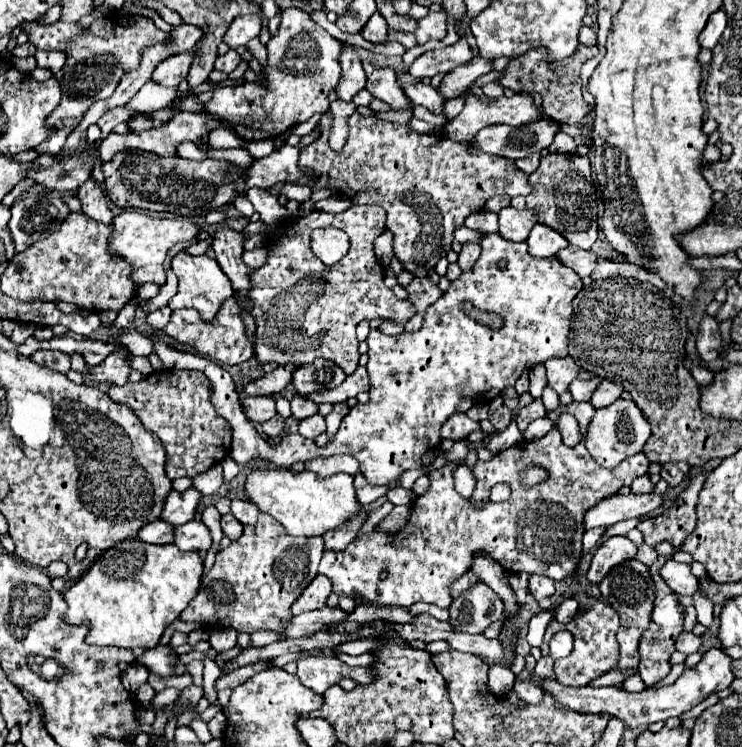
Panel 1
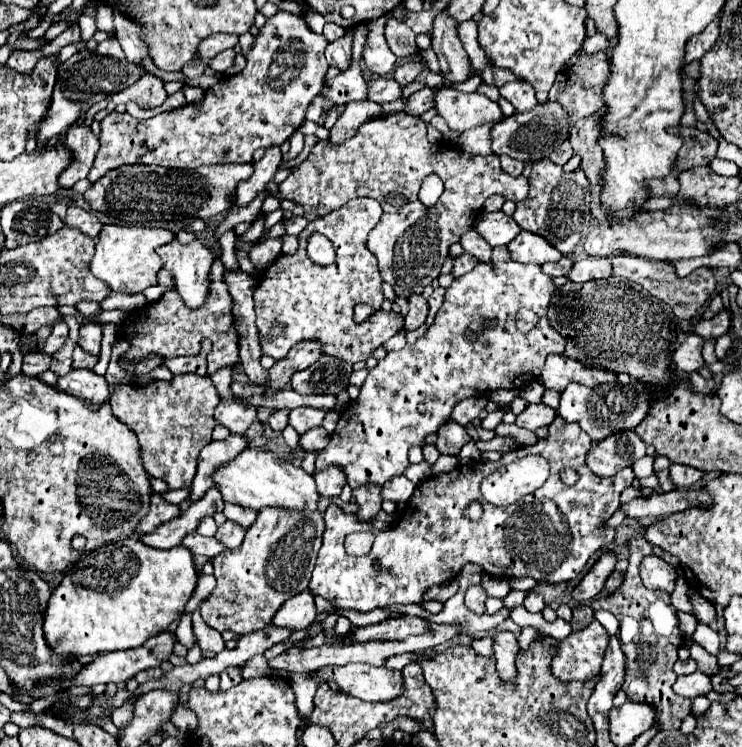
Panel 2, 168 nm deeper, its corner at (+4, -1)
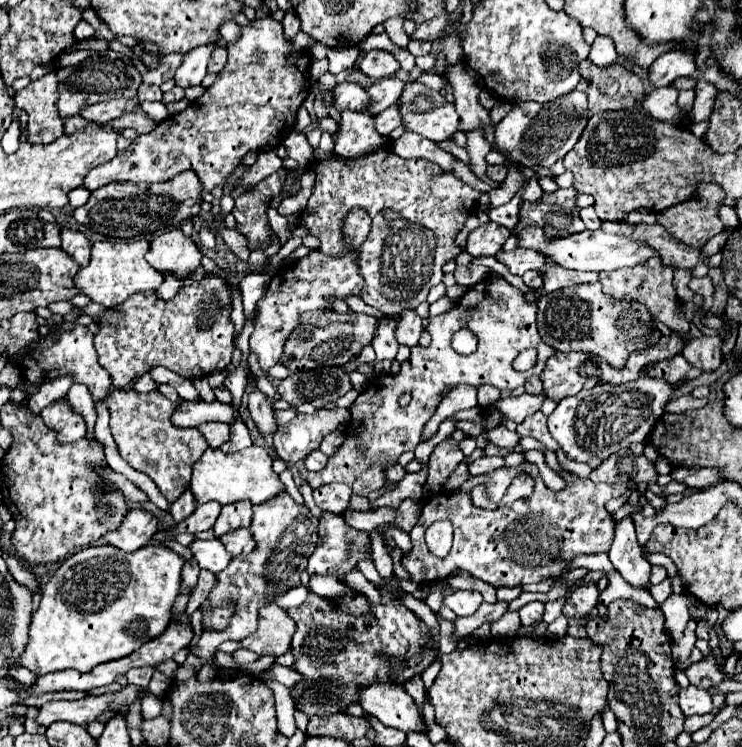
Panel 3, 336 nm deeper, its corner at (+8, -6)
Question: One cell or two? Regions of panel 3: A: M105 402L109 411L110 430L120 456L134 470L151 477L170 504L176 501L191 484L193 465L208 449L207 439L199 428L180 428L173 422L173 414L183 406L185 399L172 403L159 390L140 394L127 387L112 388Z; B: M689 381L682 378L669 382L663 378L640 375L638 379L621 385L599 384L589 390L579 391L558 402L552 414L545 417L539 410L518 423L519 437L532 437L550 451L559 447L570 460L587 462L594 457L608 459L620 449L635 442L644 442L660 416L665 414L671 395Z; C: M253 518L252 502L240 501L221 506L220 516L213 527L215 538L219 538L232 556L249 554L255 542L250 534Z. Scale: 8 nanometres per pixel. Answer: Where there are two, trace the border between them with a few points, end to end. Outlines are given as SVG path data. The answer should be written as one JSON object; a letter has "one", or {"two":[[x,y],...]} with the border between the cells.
{"A":"one","B":{"two":[[547,417],[546,426],[549,434],[559,446]]},"C":{"two":[[248,528],[240,527],[230,530],[219,538]]}}

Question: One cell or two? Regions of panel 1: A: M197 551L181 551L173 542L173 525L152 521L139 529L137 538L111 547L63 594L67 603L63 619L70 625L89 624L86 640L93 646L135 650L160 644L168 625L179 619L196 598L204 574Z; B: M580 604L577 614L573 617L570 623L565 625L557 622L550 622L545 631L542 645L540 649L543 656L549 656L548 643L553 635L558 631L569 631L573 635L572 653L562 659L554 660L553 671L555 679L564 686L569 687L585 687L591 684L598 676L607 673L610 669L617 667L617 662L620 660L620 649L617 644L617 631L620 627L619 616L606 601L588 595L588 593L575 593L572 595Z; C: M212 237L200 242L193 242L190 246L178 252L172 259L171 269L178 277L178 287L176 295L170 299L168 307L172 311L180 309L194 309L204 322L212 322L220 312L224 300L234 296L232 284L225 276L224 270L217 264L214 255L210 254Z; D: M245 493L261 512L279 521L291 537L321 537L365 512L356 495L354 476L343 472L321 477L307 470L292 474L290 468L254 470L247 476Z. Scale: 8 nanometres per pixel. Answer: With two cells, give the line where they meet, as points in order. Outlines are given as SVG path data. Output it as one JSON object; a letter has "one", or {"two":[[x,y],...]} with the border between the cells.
{"A":{"two":[[137,538],[145,542],[160,544],[173,542]]},"B":"one","C":{"two":[[182,251],[194,256],[208,253]]},"D":"one"}

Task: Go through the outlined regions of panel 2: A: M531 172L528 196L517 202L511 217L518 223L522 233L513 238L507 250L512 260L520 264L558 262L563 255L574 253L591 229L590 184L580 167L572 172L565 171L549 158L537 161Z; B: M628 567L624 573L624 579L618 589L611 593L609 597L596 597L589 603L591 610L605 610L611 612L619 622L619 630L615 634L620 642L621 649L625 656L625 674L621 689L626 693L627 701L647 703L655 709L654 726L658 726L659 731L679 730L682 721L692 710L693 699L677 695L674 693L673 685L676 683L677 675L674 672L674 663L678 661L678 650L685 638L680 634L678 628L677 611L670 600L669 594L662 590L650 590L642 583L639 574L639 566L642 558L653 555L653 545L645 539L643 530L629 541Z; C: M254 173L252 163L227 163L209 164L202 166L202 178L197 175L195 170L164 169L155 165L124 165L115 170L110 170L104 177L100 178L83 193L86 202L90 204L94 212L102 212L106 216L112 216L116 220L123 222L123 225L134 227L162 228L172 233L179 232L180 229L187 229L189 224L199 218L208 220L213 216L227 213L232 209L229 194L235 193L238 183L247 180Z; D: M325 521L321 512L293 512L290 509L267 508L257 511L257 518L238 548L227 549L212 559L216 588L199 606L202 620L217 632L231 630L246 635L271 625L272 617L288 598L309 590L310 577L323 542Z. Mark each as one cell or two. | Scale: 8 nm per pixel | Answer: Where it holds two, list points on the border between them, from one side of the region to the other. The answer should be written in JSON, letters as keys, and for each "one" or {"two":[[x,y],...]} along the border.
{"A":{"two":[[522,231],[527,230],[538,233],[562,255]]},"B":"one","C":"one","D":"one"}

